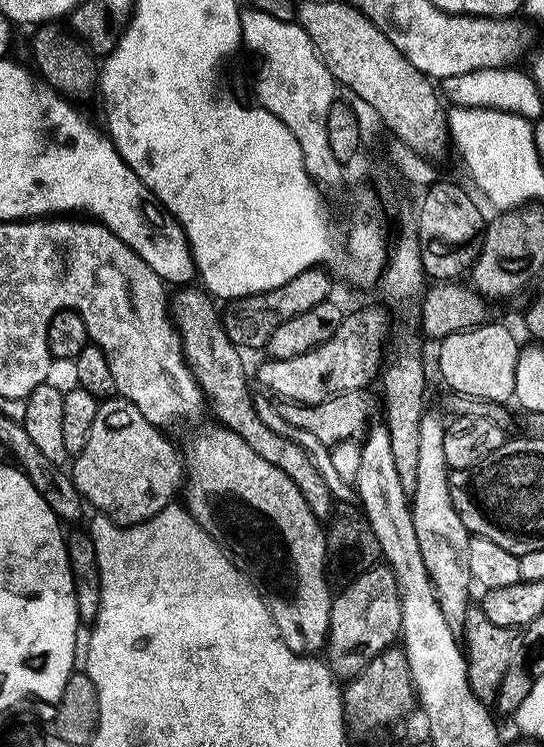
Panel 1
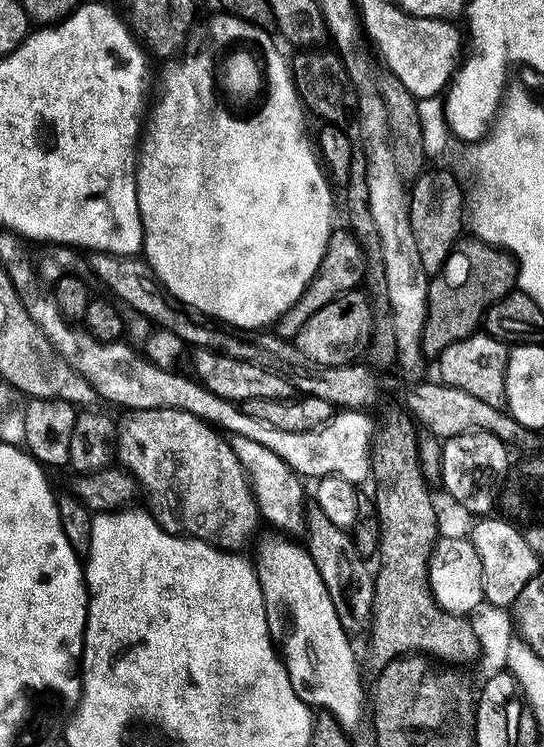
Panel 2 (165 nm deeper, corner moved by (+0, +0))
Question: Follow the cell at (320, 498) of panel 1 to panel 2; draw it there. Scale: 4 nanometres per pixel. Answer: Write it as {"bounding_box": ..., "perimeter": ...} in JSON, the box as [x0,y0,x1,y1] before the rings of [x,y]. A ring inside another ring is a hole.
{"bounding_box":[306,506,376,634],"perimeter":[[[312,506],[306,512],[307,536],[306,547],[314,558],[314,566],[318,566],[318,574],[322,574],[322,582],[326,582],[326,590],[330,590],[330,599],[334,602],[334,610],[338,610],[342,626],[349,634],[367,633],[376,601],[376,582],[373,573],[368,573],[369,565],[356,553],[351,535],[334,526],[320,508]]]}

